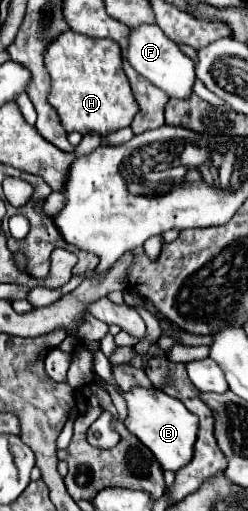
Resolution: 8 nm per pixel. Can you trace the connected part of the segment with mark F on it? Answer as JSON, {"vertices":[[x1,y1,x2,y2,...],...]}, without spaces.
{"vertices":[[139,25,137,29,131,29,129,31,125,59,129,61,129,65,139,75,143,75,145,79,149,79,159,89,167,91,169,97,185,99,185,97,189,97,193,93,195,63,187,55,183,55,179,51,177,43,173,43,157,25]]}

